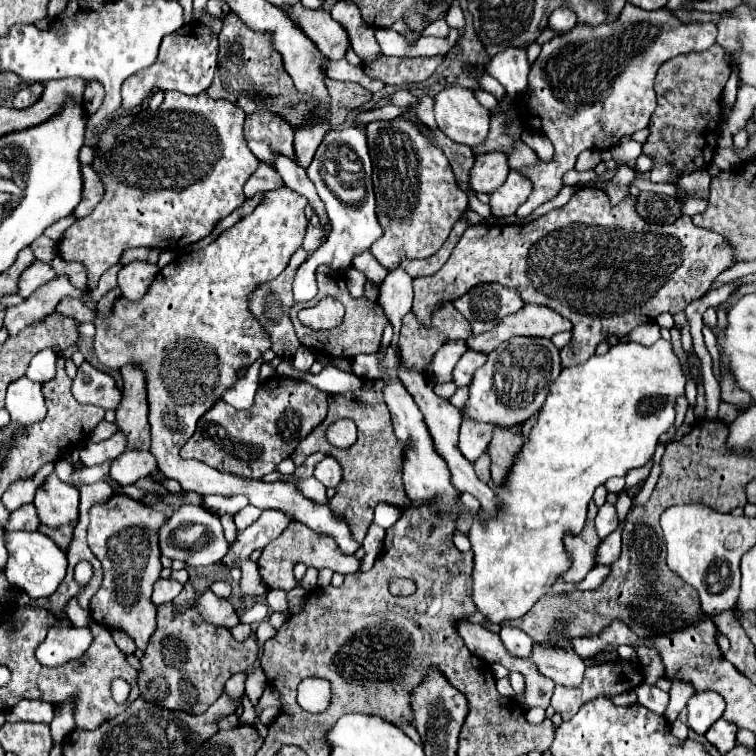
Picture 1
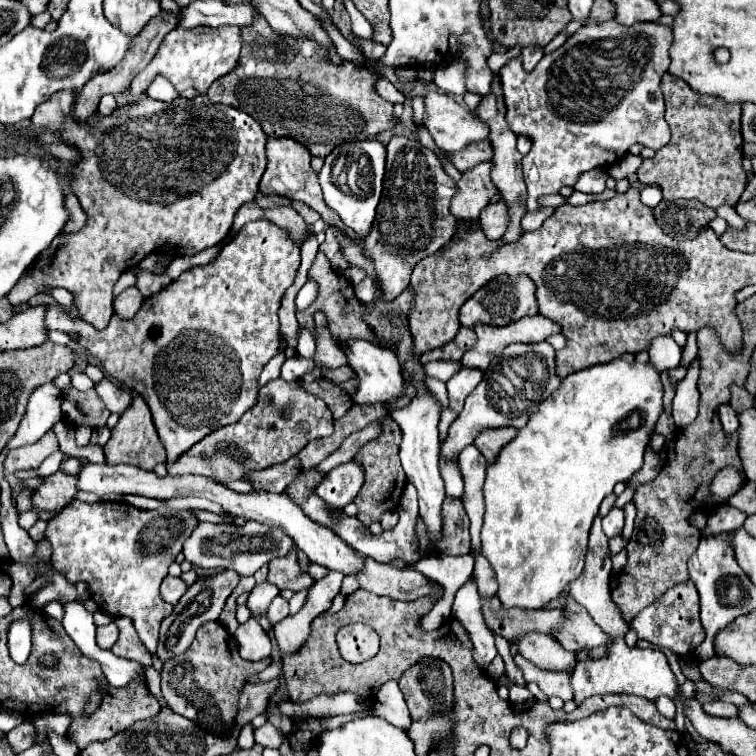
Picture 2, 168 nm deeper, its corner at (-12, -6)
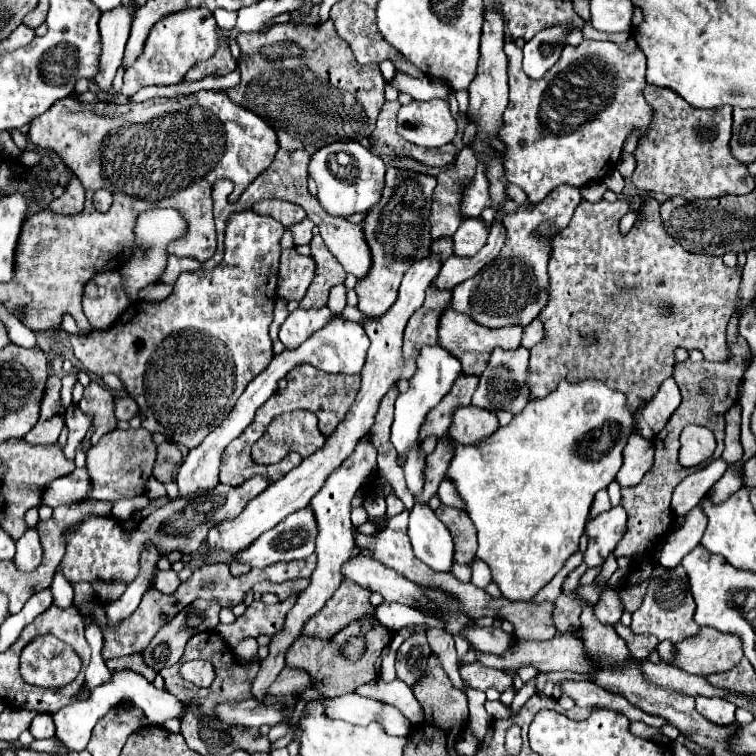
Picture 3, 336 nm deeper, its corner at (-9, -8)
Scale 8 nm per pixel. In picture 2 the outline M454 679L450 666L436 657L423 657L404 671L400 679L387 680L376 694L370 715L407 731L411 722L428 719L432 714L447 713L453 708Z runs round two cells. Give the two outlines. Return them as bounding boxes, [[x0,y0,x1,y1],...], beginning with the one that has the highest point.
[[397,657,454,720],[370,680,413,731]]

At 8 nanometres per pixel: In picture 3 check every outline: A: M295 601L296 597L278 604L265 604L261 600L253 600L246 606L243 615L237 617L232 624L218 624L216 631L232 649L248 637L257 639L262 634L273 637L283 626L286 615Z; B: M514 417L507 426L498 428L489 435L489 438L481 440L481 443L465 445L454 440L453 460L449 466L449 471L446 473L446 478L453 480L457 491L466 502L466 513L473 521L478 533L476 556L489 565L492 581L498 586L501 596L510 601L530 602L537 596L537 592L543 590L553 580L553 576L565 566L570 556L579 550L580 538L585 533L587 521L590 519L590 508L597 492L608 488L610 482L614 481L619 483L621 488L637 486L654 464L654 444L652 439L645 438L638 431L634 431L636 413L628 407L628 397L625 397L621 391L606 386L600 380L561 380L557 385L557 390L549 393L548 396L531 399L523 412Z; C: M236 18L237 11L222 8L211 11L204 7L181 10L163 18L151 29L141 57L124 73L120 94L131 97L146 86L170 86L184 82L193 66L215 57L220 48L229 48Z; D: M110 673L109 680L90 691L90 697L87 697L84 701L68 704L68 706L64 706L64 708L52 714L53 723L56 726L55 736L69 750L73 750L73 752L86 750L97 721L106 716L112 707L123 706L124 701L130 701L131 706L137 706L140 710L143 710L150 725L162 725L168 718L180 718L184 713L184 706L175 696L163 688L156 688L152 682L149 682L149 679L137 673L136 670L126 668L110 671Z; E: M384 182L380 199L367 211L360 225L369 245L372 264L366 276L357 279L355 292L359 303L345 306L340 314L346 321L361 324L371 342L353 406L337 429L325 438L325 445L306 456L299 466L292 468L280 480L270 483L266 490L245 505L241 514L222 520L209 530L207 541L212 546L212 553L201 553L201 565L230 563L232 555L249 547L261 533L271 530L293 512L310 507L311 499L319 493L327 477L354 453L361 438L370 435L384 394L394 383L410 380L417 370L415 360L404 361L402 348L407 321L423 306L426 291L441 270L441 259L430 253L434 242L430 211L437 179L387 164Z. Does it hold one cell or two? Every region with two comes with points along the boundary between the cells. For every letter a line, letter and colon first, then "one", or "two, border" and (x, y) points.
A: one
B: two, border (634, 431), (624, 446), (621, 465), (615, 475), (616, 480)
C: two, border (213, 11), (212, 17), (216, 24), (219, 27), (230, 30)
D: one
E: two, border (429, 252), (404, 272), (394, 301), (383, 313), (376, 317), (368, 317), (357, 305)

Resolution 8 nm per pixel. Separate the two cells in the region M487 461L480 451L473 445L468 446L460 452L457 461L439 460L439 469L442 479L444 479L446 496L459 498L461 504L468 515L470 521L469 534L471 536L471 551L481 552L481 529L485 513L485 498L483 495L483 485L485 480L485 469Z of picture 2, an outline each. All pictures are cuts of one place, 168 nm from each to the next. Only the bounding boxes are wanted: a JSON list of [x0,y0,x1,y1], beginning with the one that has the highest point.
[[458,445,487,552],[439,459,464,498]]

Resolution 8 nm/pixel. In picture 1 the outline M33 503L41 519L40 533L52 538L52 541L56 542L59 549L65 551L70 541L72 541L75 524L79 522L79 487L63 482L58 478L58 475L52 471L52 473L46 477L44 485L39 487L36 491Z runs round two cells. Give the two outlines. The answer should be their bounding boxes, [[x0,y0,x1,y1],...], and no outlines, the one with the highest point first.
[[34,471,79,528],[39,525,75,551]]

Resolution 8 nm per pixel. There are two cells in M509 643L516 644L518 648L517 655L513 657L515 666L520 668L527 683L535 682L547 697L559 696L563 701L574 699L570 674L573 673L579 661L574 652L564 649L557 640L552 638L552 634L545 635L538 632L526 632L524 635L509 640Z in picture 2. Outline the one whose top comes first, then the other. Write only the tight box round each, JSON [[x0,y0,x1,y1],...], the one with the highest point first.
[[509,632,577,673],[513,655,574,701]]

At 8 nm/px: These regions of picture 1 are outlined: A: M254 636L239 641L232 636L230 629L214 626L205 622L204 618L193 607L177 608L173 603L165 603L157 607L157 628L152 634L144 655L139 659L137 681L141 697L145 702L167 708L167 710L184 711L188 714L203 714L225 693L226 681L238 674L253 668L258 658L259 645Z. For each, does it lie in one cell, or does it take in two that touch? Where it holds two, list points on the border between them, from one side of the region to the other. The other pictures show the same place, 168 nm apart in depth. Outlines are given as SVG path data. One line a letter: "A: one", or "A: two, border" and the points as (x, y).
A: one

